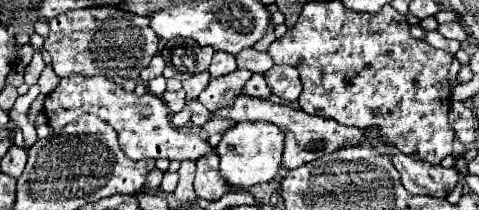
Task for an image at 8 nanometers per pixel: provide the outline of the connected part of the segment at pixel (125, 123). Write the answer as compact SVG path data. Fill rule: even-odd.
M68 76L62 78L58 88L46 96L44 112L48 118L48 124L54 132L60 132L68 122L76 120L82 114L96 114L108 124L114 126L118 132L118 140L126 156L132 160L142 158L168 158L168 160L198 160L210 152L216 152L214 146L208 144L200 134L186 134L174 128L168 120L166 104L146 92L144 96L136 96L134 92L124 92L120 84L106 80L104 76Z

